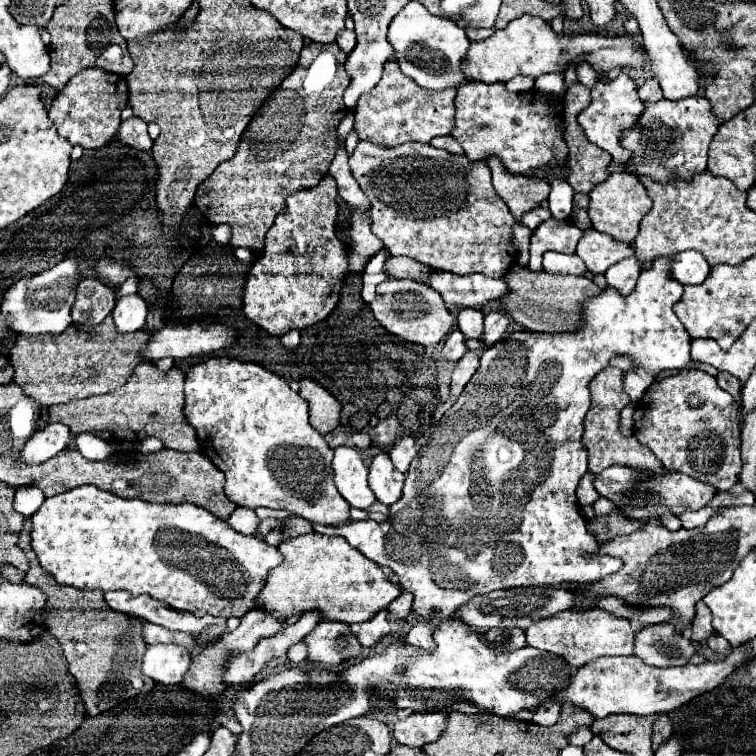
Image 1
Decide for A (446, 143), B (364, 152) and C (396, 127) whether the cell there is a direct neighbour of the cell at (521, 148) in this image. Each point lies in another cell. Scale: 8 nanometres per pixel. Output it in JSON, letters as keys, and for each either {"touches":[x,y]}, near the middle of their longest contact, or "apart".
{"A":{"touches":[458,143]},"B":{"touches":[472,160]},"C":{"touches":[454,112]}}

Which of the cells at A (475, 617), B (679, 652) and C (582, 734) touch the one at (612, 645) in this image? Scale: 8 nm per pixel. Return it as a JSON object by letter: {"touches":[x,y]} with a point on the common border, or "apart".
{"A":{"touches":[547,617]},"B":{"touches":[633,641]},"C":"apart"}

